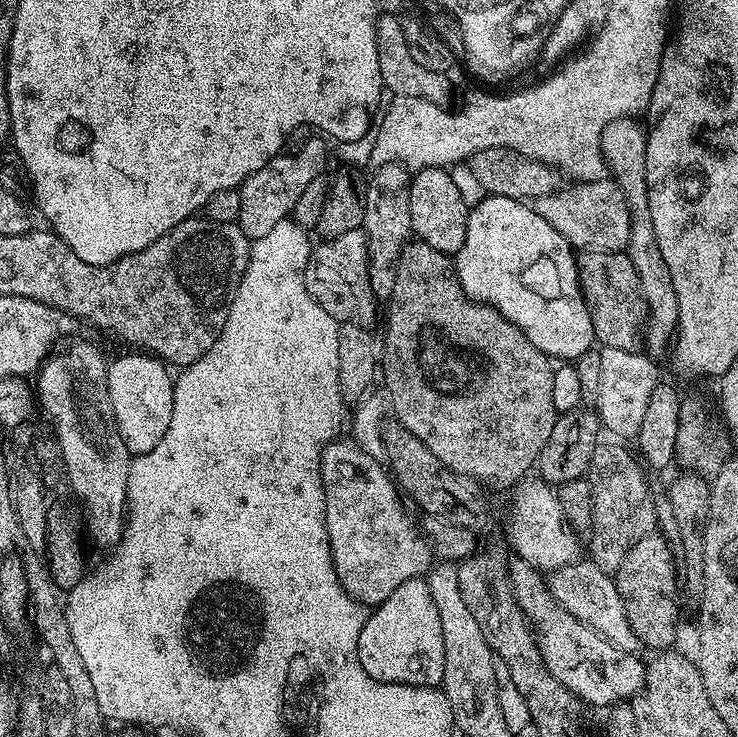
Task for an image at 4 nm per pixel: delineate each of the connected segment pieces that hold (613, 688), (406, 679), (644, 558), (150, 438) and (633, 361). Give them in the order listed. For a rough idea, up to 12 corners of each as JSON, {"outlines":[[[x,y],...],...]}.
{"outlines":[[[540,569],[510,579],[546,670],[585,705],[643,689],[645,661],[571,616]],[[427,579],[371,609],[358,662],[384,684],[443,685]],[[653,534],[614,574],[641,645],[668,650],[680,628],[678,560]],[[152,354],[108,365],[116,429],[133,454],[162,442],[174,376]],[[601,347],[594,405],[605,433],[631,441],[654,386],[643,351]]]}

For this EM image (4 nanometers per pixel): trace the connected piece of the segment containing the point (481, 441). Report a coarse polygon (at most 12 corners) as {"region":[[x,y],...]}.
{"region":[[413,239],[386,308],[391,415],[449,470],[525,479],[554,364]]}

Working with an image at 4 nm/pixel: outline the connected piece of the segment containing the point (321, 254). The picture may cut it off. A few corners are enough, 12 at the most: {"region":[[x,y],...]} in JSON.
{"region":[[363,228],[317,243],[304,281],[337,322],[375,325]]}

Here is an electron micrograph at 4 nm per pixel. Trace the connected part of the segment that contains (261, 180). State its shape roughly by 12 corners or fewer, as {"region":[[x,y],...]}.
{"region":[[328,144],[275,156],[240,185],[240,228],[254,241],[289,219],[325,171]]}

